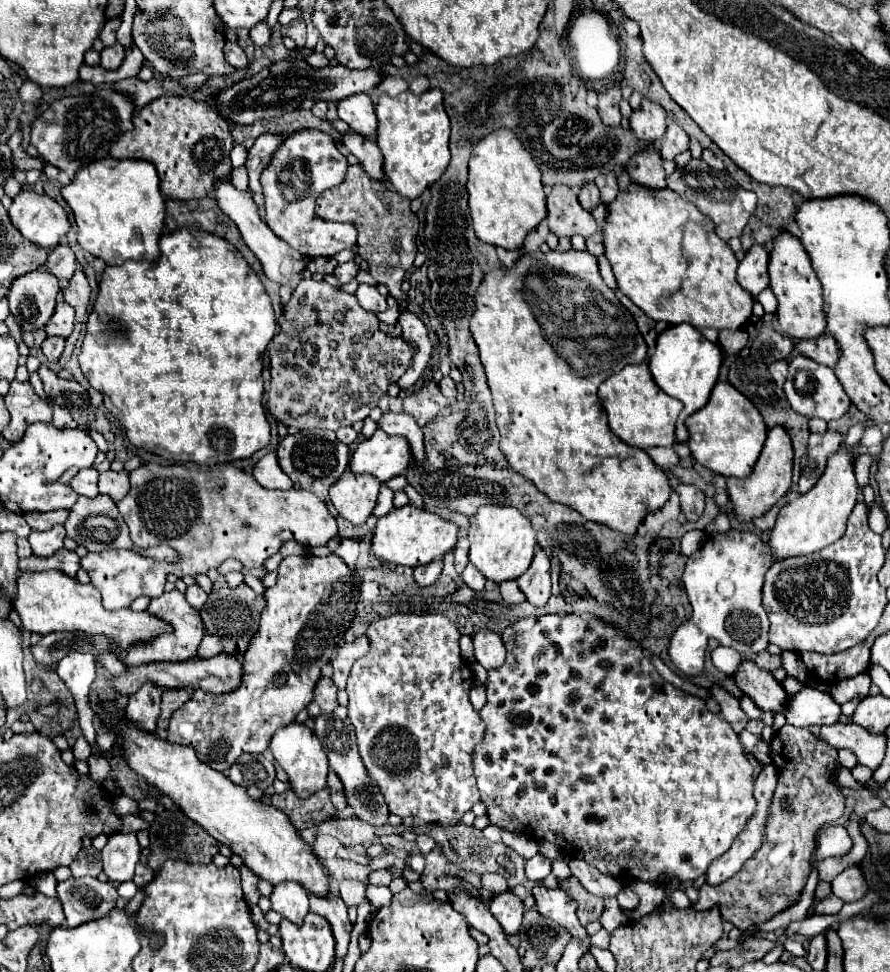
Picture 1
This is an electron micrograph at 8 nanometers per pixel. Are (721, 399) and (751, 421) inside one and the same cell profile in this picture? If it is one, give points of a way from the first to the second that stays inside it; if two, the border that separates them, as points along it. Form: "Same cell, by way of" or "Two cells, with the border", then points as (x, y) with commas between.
Same cell, by way of (737, 412)

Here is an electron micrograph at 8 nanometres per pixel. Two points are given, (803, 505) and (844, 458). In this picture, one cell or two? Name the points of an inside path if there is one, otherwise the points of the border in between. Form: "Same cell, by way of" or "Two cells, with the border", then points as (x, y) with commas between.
Same cell, by way of (828, 488)

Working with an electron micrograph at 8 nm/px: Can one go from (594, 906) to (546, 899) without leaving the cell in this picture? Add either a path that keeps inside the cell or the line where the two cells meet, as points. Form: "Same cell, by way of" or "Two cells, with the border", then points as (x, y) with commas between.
Two cells, with the border (559, 887), (562, 887), (566, 891), (566, 894), (568, 894), (570, 898), (573, 898), (577, 902), (578, 920), (581, 922), (582, 926), (585, 927)

